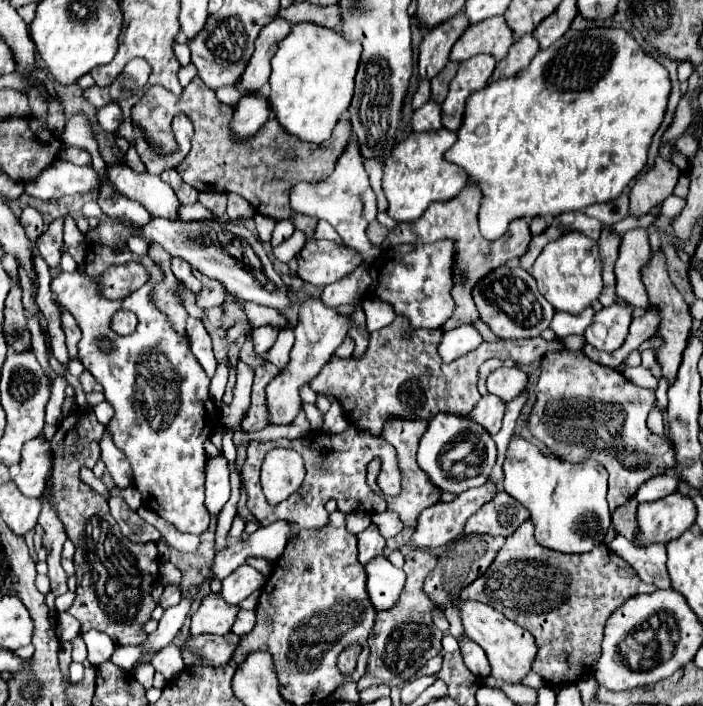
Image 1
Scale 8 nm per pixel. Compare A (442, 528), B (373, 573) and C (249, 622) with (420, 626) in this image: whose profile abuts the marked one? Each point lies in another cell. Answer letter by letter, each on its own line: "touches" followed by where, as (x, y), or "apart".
A: touches (424, 549)
B: touches (399, 594)
C: apart

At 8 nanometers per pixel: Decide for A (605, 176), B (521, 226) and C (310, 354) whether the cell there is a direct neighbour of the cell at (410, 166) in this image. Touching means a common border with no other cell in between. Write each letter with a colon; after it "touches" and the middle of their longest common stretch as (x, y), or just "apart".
A: touches (455, 162)
B: touches (430, 204)
C: apart

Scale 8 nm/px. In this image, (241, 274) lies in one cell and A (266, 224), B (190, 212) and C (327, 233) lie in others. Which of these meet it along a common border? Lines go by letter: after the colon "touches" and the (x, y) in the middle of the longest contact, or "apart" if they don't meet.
A: touches (260, 239)
B: touches (197, 221)
C: apart

